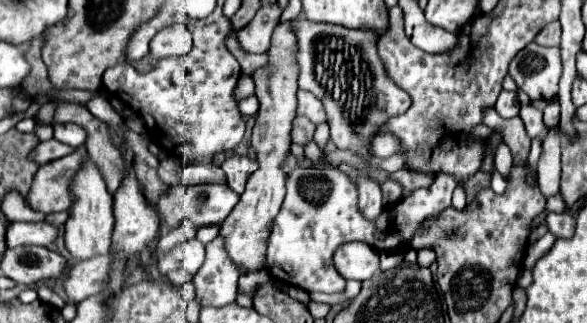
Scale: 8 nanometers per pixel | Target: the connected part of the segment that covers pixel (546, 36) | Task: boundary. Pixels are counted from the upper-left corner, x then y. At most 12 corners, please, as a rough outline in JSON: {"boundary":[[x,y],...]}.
{"boundary":[[560,22],[540,30],[536,42],[540,46],[560,44]]}

